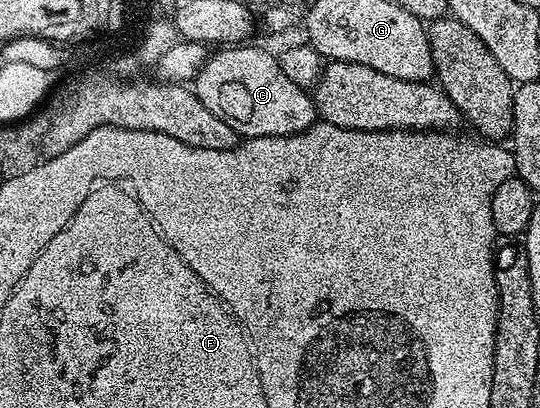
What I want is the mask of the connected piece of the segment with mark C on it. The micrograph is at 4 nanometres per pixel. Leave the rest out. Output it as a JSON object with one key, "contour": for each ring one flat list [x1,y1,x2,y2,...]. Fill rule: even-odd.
{"contour":[[243,43,233,47,222,47,211,52,206,61,200,67,200,71,194,76,192,82,194,94,216,115,224,119,232,131,236,131,239,138,251,137,283,137,289,133,303,133,316,121,316,110,311,94,305,88,292,83,288,75,280,67,275,54,266,49,257,49,254,43]]}

